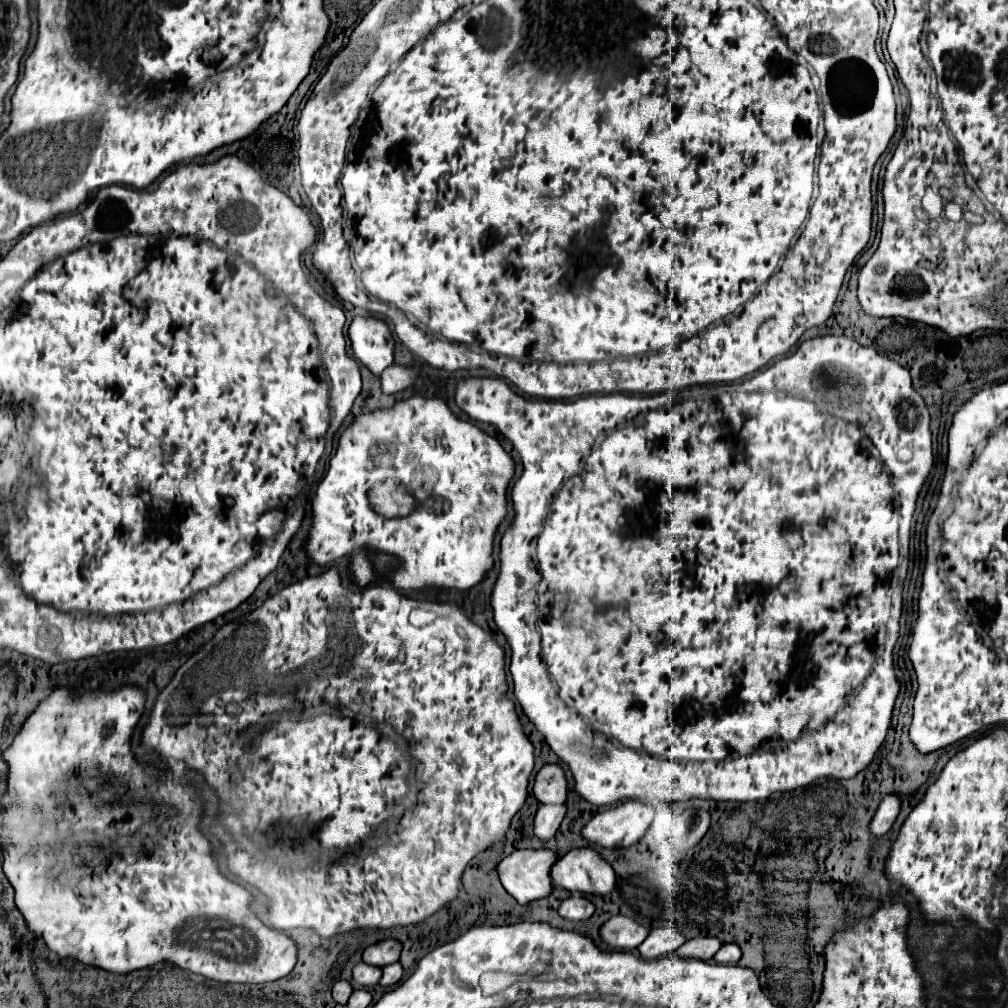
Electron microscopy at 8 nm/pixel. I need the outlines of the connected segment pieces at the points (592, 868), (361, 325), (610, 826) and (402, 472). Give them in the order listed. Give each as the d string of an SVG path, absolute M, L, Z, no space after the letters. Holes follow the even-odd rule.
M581 848L553 864L551 882L567 892L605 896L615 888L615 872L595 850Z
M355 316L349 326L353 356L375 376L393 364L393 336L387 324L373 316Z
M629 800L595 814L581 830L583 840L601 848L629 848L639 842L653 822L655 808Z
M413 396L409 400L397 402L389 410L361 414L341 434L337 452L329 462L329 470L315 492L313 528L307 542L307 554L317 564L329 564L331 560L351 556L351 574L355 582L359 586L367 586L373 582L373 568L365 558L365 548L373 548L393 554L401 560L401 568L389 574L393 584L401 591L427 594L431 589L469 590L483 580L485 572L493 564L493 536L499 522L507 514L505 492L513 470L513 460L501 448L501 444L475 424L459 420L443 400ZM397 476L405 480L405 486L419 500L419 504L407 518L387 520L373 512L367 494L373 484L387 478L395 480Z

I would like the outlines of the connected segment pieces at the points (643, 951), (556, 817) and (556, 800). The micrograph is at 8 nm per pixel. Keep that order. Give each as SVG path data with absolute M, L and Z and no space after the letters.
M655 928L649 932L649 936L643 940L643 944L637 950L641 958L651 960L673 954L683 942L685 938L675 928Z
M539 806L535 822L533 822L533 834L539 840L553 840L561 820L565 816L565 806Z
M555 764L543 766L535 778L533 792L539 804L565 804L567 780L563 770Z

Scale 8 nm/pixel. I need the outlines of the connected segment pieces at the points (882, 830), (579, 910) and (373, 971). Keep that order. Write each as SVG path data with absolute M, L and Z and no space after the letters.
M885 796L883 802L879 804L879 808L877 808L871 824L869 824L869 834L875 836L875 838L887 834L891 830L893 822L895 822L897 814L899 814L899 798Z
M571 896L571 898L563 900L559 906L559 916L565 920L573 920L573 922L587 920L587 918L591 918L593 912L595 912L595 906L583 896Z
M359 962L359 964L353 968L353 980L355 980L357 984L361 984L361 986L377 984L379 978L381 978L381 968L377 968L377 966Z

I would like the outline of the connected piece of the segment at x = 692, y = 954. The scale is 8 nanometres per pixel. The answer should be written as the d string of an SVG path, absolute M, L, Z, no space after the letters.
M693 938L693 940L687 940L677 950L677 956L681 956L681 958L697 958L697 960L709 962L709 960L713 960L713 956L717 954L719 948L721 948L721 942L717 938Z

